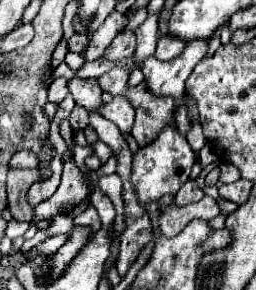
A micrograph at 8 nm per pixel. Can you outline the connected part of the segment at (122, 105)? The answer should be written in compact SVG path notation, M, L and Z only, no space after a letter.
M115 97L111 103L105 103L105 107L101 107L101 113L103 117L107 117L109 121L113 121L119 129L121 129L121 135L127 137L133 129L133 117L135 117L135 111L131 107L131 103L123 97Z

